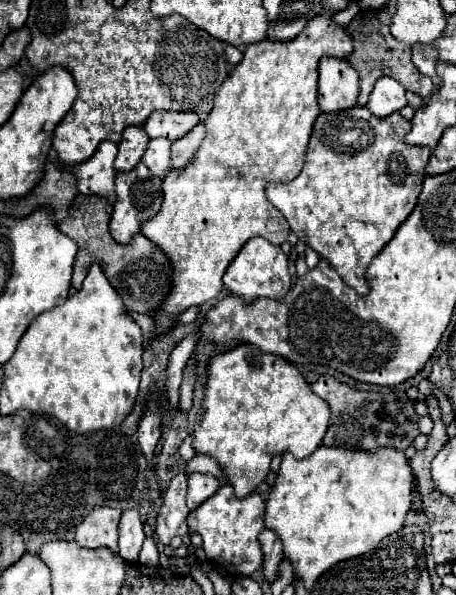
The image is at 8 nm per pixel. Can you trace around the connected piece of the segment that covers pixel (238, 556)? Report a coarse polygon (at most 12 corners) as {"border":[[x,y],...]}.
{"border":[[223,484],[187,518],[211,564],[263,566],[265,502]]}

